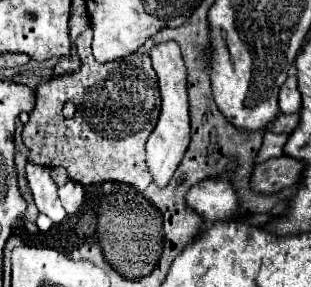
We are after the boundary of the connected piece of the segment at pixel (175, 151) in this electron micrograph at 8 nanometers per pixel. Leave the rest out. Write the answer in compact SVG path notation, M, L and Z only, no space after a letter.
M164 42L150 50L152 66L158 74L160 94L162 94L162 110L156 128L152 130L148 142L146 142L146 164L148 172L152 174L152 180L158 188L166 188L172 180L172 174L176 172L180 160L184 158L184 152L190 144L190 110L188 110L188 74L186 66L180 54L180 46L176 42Z

